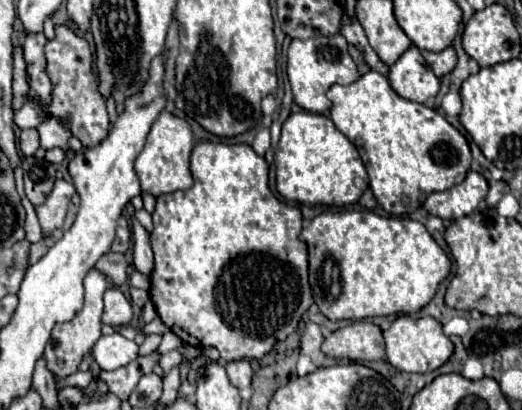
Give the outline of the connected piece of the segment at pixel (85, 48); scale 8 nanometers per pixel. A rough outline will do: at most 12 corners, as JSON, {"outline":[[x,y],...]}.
{"outline":[[66,26],[46,44],[48,114],[86,148],[110,130],[92,52]]}

